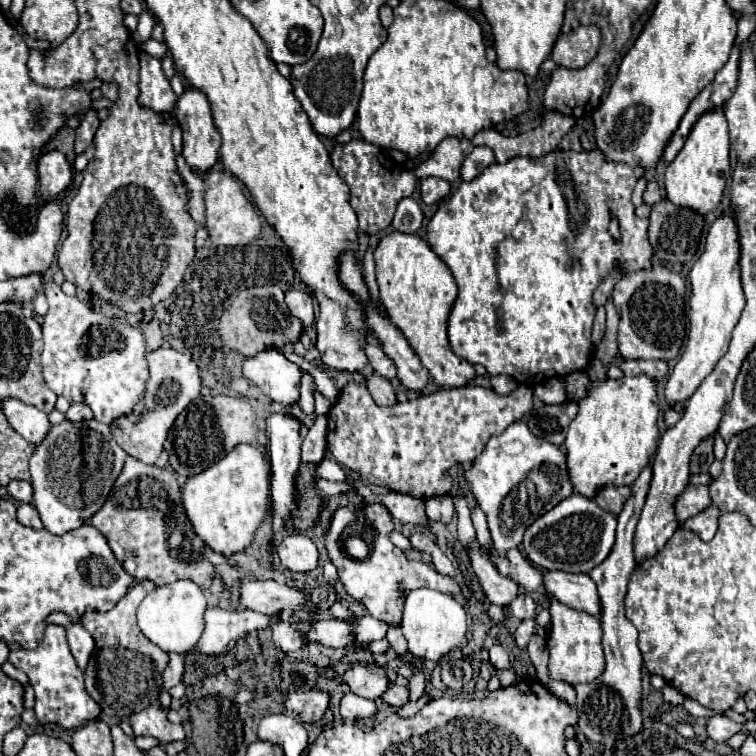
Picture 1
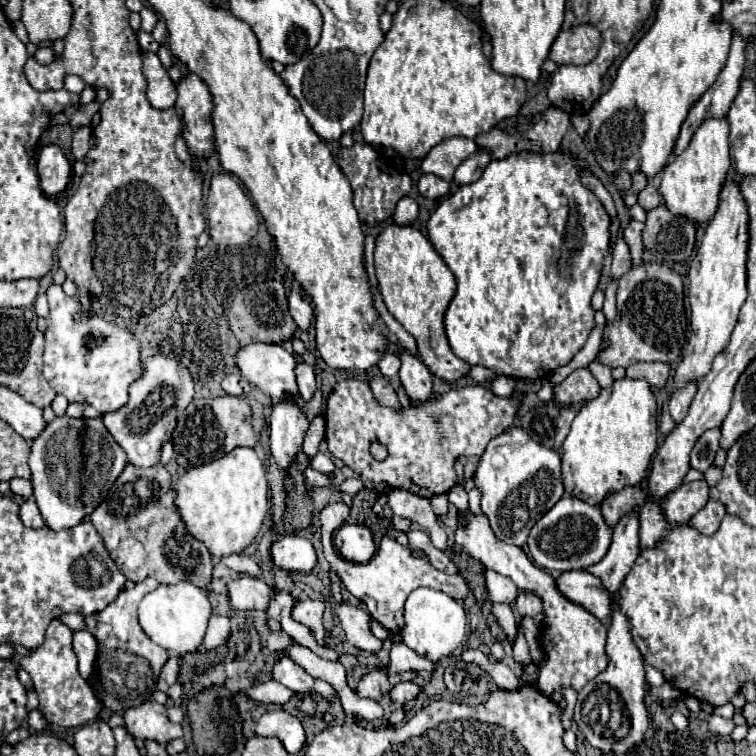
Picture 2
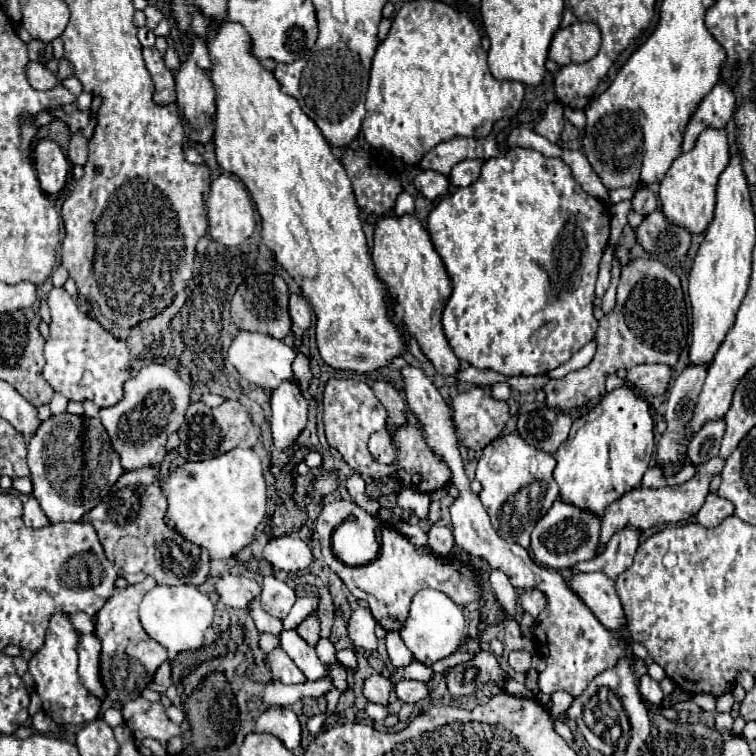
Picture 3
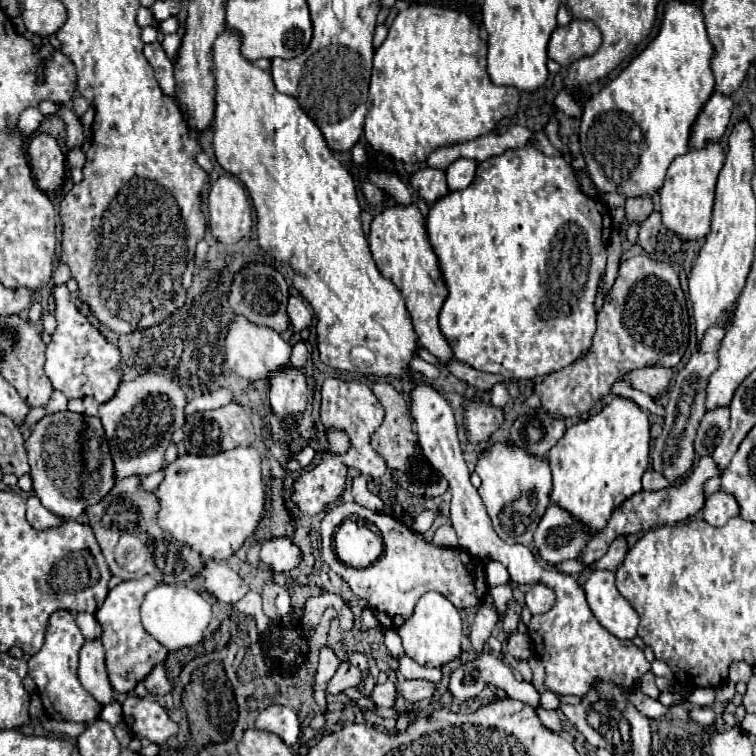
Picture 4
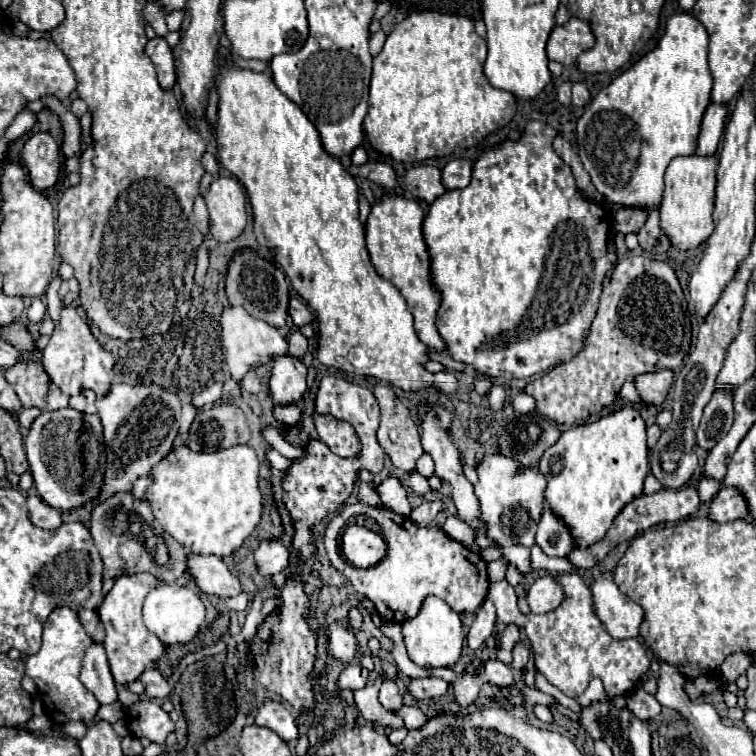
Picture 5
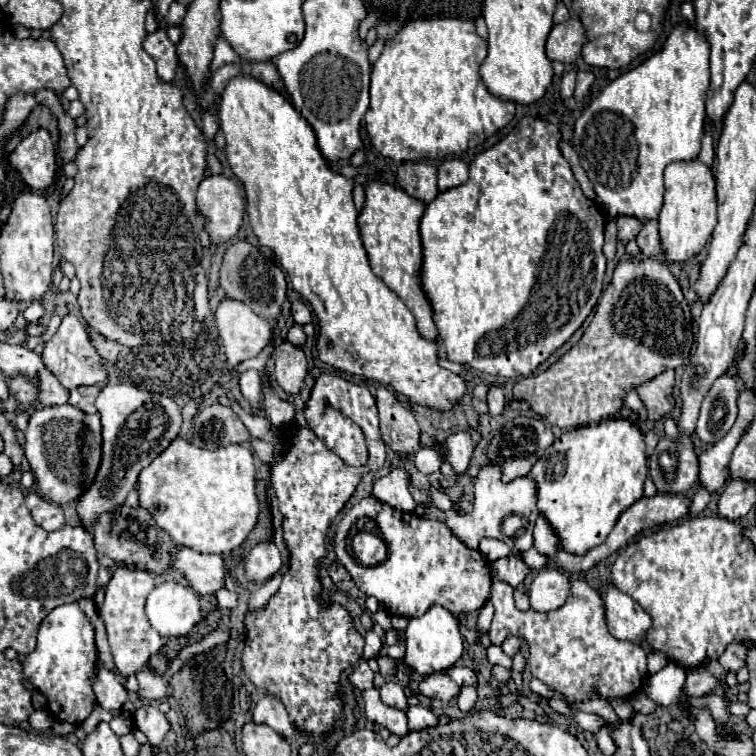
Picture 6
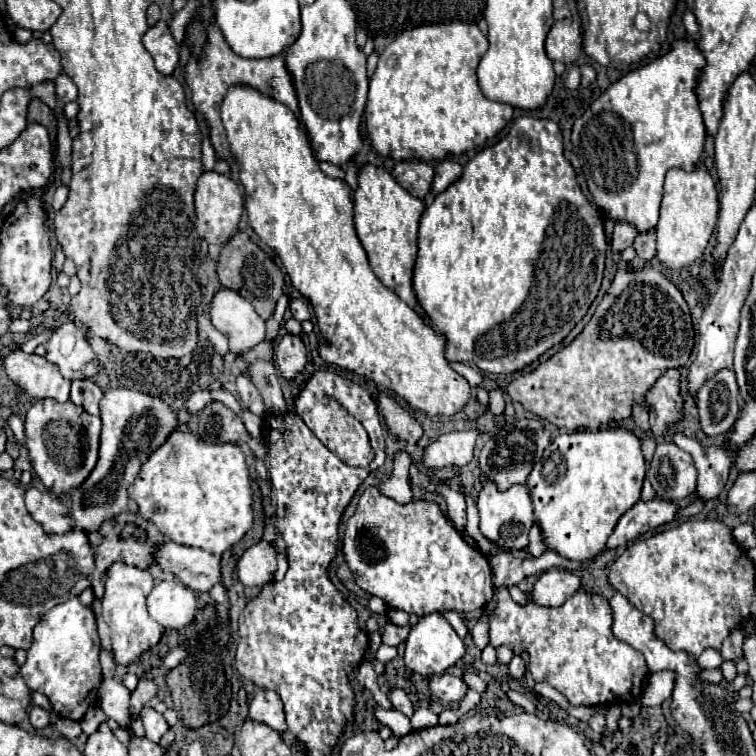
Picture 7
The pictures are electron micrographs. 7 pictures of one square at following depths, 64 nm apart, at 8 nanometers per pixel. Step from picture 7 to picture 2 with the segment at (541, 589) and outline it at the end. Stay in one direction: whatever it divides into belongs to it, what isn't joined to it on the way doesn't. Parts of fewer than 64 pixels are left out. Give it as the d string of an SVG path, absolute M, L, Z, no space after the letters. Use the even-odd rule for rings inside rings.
M520 592L516 598L516 610L522 616L536 616L542 612L542 600L532 592Z

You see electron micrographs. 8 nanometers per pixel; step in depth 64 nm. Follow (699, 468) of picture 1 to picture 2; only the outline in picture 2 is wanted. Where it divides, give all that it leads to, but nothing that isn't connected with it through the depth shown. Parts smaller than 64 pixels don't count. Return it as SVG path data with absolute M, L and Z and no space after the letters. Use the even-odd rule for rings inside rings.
M710 428L708 432L704 432L704 436L700 436L700 440L696 440L690 452L692 468L706 472L712 466L718 448L720 448L720 428Z

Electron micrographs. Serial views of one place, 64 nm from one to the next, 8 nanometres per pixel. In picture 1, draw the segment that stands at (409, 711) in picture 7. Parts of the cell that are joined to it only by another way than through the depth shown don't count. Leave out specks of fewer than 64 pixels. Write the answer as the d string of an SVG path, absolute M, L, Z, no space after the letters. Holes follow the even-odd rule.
M354 666L344 672L342 680L350 686L350 690L362 698L378 700L388 690L388 676L382 666Z

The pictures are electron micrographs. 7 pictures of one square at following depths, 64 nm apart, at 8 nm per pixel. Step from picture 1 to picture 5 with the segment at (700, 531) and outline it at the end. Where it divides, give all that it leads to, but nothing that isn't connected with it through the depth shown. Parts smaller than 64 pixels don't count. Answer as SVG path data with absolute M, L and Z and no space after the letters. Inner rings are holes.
M720 488L716 498L710 504L710 518L716 522L730 522L744 518L748 514L748 504L744 504L744 496L740 496L738 488Z

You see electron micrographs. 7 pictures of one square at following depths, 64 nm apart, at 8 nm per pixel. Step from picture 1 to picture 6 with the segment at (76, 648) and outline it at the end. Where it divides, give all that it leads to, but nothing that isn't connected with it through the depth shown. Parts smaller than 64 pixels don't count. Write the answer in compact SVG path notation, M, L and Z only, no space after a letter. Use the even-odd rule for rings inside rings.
M98 662L98 670L96 670L92 686L94 686L94 692L96 692L98 704L104 710L108 710L112 716L120 716L124 702L128 702L128 692L120 684L120 680L116 678L116 674L110 672L110 670L106 670L102 666L102 662Z

